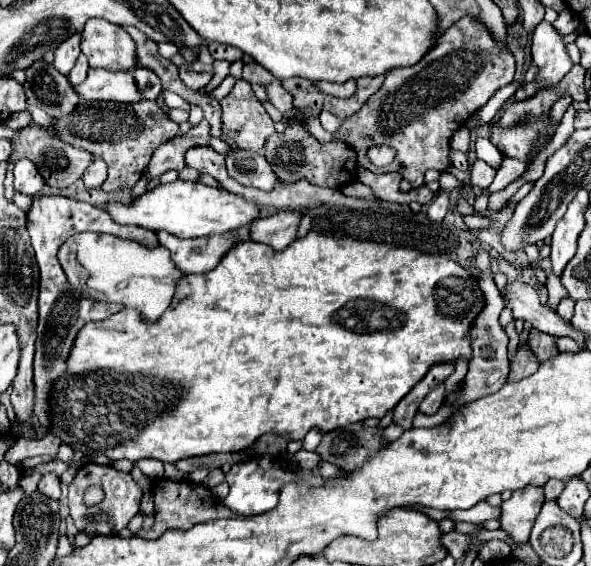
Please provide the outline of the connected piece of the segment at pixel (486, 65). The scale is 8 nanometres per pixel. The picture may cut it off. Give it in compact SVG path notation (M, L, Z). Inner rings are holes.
M471 17L459 19L455 25L451 25L445 33L441 33L435 39L435 45L427 51L427 55L417 61L411 67L395 67L387 73L385 83L377 93L373 93L365 105L361 107L359 113L351 115L347 119L347 125L335 133L337 141L343 141L345 137L349 139L349 145L353 149L359 147L371 147L371 145L389 145L397 151L397 157L391 165L387 167L375 167L371 163L363 163L363 167L375 171L375 173L389 173L397 171L401 177L405 177L411 187L423 185L423 175L427 169L437 169L443 171L449 165L447 153L449 153L449 139L451 135L465 125L465 121L479 111L501 87L509 85L515 75L515 59L511 51L499 49L495 41L491 41L489 33L481 29L479 21Z

